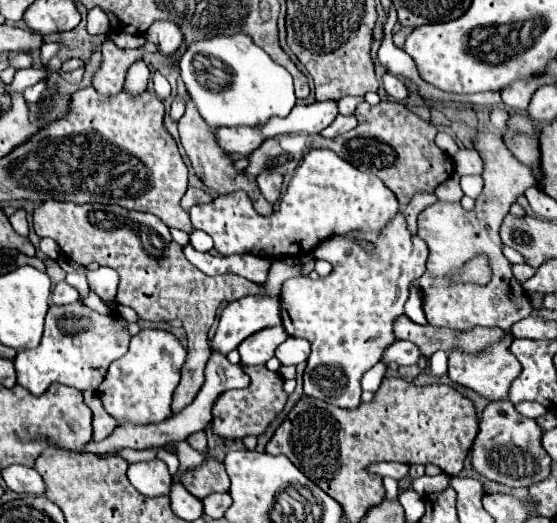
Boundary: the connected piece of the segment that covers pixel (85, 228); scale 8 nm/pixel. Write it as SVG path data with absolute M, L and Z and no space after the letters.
M45 201L33 211L33 229L39 237L51 237L59 243L65 257L80 265L90 262L107 265L115 269L121 277L117 301L137 311L137 315L145 321L159 322L179 320L187 333L187 359L181 371L181 383L175 389L171 410L178 413L187 407L203 385L203 369L211 355L207 331L211 329L217 307L223 301L237 301L245 295L279 295L283 281L301 275L301 267L287 265L283 261L275 261L271 265L271 273L263 287L241 279L239 275L225 273L217 277L207 277L197 271L183 255L179 243L173 241L169 229L161 219L151 213L129 211L117 205L99 205L99 203L61 203L61 201Z

